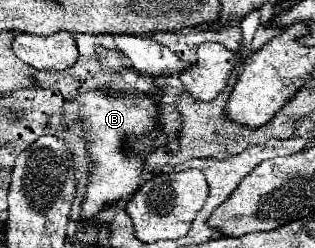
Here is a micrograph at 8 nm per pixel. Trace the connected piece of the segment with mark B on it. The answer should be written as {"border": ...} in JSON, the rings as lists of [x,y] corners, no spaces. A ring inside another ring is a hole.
{"border":[[[86,92],[74,102],[64,106],[64,126],[72,126],[76,120],[82,122],[82,136],[90,142],[88,156],[92,162],[88,186],[86,186],[86,200],[82,204],[82,216],[94,218],[98,210],[106,204],[106,198],[122,198],[134,194],[140,186],[140,172],[144,162],[140,158],[128,158],[122,152],[122,140],[128,136],[142,136],[142,134],[156,134],[156,144],[164,144],[166,136],[154,130],[154,100],[152,98],[138,98],[138,96],[110,96],[104,92]]]}

